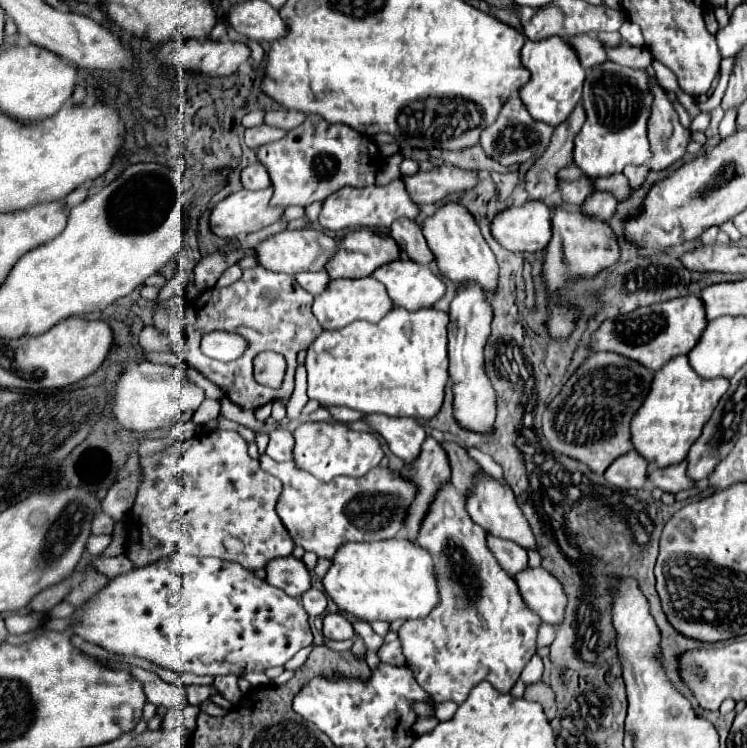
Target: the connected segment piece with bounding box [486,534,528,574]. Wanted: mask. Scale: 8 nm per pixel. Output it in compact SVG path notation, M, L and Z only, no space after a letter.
M486 534L486 544L508 574L518 574L522 568L528 566L526 550L518 544L512 544L512 540L502 540L498 536Z

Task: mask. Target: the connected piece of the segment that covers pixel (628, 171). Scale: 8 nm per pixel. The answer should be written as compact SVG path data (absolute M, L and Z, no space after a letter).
M644 164L644 166L626 166L624 174L628 176L632 190L638 190L638 188L642 188L642 184L648 178L648 164Z

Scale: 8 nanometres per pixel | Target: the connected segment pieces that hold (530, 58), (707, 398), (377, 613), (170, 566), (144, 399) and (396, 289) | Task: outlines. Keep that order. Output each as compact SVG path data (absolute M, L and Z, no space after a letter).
M558 36L538 42L528 40L520 52L520 62L530 72L530 80L518 90L522 104L526 104L526 110L534 120L542 120L556 128L572 114L582 98L584 68L580 66L576 52Z
M688 356L672 358L662 370L654 374L652 388L630 422L634 448L650 462L660 468L680 464L686 460L690 446L702 434L706 420L710 420L718 400L728 390L728 380L702 380L694 368L690 368Z
M382 540L382 542L346 542L330 560L330 568L322 578L322 586L326 596L338 606L338 610L350 618L358 618L364 622L374 620L410 620L424 618L438 604L438 586L432 568L430 554L408 542L408 540Z
M182 552L110 580L90 604L76 608L70 628L86 642L112 654L136 656L178 674L192 672L208 676L242 676L248 672L264 672L270 666L284 666L296 652L312 644L308 614L298 598L292 598L284 590L246 572L240 564L210 556L188 556Z
M142 360L128 364L124 368L124 374L116 382L112 412L120 422L120 426L132 432L150 432L158 428L170 430L176 424L192 420L196 408L202 402L204 402L204 390L188 382L182 370Z
M394 260L380 266L372 276L386 286L392 302L406 310L430 308L446 292L444 280L414 260Z

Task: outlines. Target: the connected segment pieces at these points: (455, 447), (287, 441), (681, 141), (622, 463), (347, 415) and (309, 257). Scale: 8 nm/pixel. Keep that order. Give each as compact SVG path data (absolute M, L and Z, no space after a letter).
M442 442L442 448L448 454L450 468L452 468L452 484L458 490L458 494L466 496L470 488L474 486L474 474L480 470L480 466L466 454L464 446L456 442Z
M276 428L270 432L270 442L266 448L266 454L276 462L292 460L292 448L294 448L294 436L286 428Z
M652 84L654 92L654 108L650 118L650 146L652 146L652 172L662 172L680 160L686 154L686 146L690 142L690 130L686 130L678 122L678 114L662 88Z
M630 450L628 454L612 462L604 472L604 476L610 484L618 488L642 488L646 486L648 464L636 450Z
M324 406L324 408L330 412L332 418L336 418L340 422L354 422L354 420L362 420L364 418L364 414L354 412L350 408L346 408L346 406Z
M300 228L300 230L282 230L264 242L256 246L258 252L258 262L266 270L272 272L284 272L284 274L298 274L298 272L316 272L324 270L326 262L334 252L338 250L338 240L326 236L322 230L312 230L312 228Z

